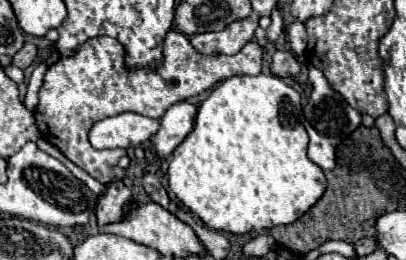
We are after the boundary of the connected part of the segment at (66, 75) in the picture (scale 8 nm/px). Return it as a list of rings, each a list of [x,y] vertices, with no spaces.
[[[169,30],[163,40],[163,60],[155,68],[133,70],[125,64],[125,48],[109,36],[89,38],[71,56],[59,58],[45,72],[45,82],[39,92],[39,104],[33,110],[41,136],[57,146],[71,162],[83,168],[95,180],[109,184],[125,178],[118,161],[126,155],[122,148],[95,150],[89,144],[89,130],[101,118],[121,112],[135,112],[149,118],[161,118],[169,106],[211,90],[225,78],[241,74],[261,74],[263,48],[249,42],[235,56],[203,56],[193,50],[189,38],[179,30]]]

